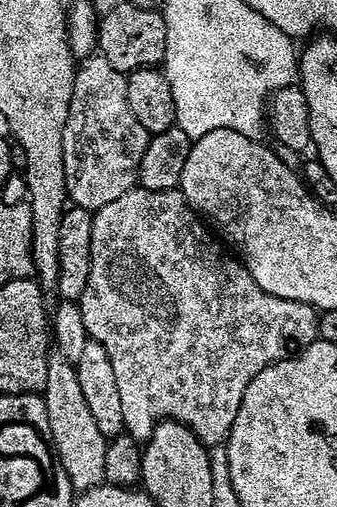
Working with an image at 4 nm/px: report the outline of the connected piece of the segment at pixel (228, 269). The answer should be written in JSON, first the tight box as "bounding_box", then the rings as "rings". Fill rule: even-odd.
{"bounding_box":[76,188,319,448],"rings":[[[135,188],[124,192],[124,196],[118,197],[117,200],[112,200],[112,204],[104,204],[104,208],[93,211],[93,216],[90,267],[85,282],[81,283],[76,301],[80,314],[84,316],[87,339],[96,344],[104,344],[104,350],[108,352],[108,360],[112,360],[116,388],[120,392],[120,404],[124,408],[122,425],[125,433],[131,434],[138,442],[145,444],[158,424],[169,420],[184,424],[208,448],[223,445],[230,434],[232,420],[236,420],[236,412],[240,412],[240,400],[244,400],[244,388],[252,384],[252,376],[256,376],[256,372],[271,366],[278,359],[288,358],[291,354],[315,342],[318,338],[319,311],[303,302],[280,300],[280,296],[272,296],[272,292],[264,292],[264,288],[260,288],[260,284],[252,280],[245,264],[233,253],[230,255],[206,231],[207,223],[203,221],[198,211],[190,207],[181,189],[152,192]]]}

